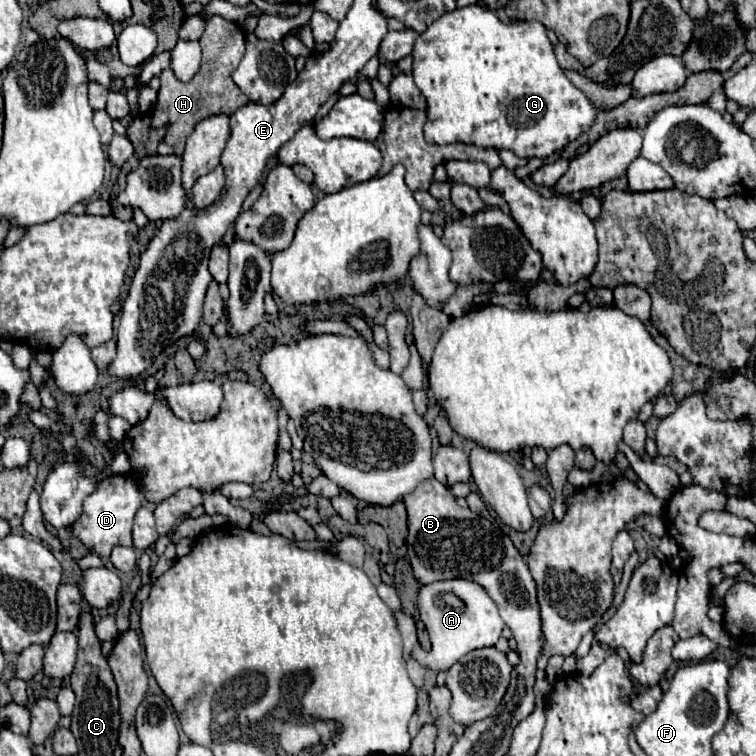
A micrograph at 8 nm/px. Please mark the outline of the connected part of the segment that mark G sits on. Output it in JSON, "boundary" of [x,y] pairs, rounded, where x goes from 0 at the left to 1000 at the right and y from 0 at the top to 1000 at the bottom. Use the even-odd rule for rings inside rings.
{"boundary":[[[635,7],[601,12],[587,17],[553,46],[545,75],[545,102],[566,139],[561,165],[561,181],[566,189],[593,192],[608,187],[659,200],[672,197],[696,210],[720,210],[746,197],[767,176],[778,173],[791,149],[780,131],[741,91],[722,36],[714,28],[664,30],[648,12]]]}

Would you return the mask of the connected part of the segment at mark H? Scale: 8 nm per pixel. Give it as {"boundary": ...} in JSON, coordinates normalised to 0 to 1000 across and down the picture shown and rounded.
{"boundary":[[[278,22],[275,36],[265,52],[270,75],[267,75],[267,89],[262,99],[251,110],[238,110],[225,91],[217,91],[212,97],[212,118],[209,118],[209,134],[201,147],[201,165],[214,168],[217,163],[225,163],[217,187],[230,197],[230,205],[241,205],[246,184],[257,173],[259,163],[267,157],[286,152],[286,149],[299,149],[307,152],[312,144],[323,142],[328,136],[328,128],[312,115],[307,107],[307,94],[315,89],[317,78],[323,75],[323,41],[317,33],[296,25],[296,22]]]}

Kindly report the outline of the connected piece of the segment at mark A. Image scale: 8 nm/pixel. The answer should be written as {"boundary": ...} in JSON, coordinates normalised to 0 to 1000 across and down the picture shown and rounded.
{"boundary":[[[595,766],[558,774],[553,784],[553,808],[571,848],[569,861],[561,866],[561,882],[571,888],[593,888],[616,864],[635,856],[651,856],[667,832],[667,821],[656,798],[632,771],[619,766]]]}

